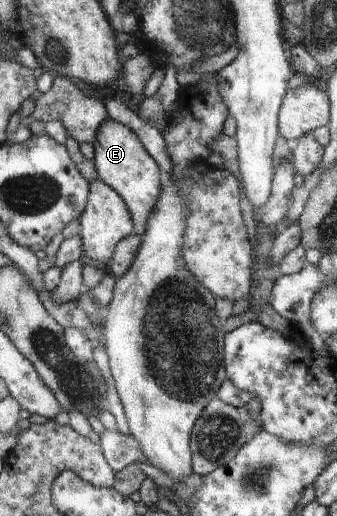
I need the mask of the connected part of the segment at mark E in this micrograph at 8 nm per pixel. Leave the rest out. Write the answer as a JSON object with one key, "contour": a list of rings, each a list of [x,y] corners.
{"contour":[[[111,118],[100,126],[95,141],[91,145],[94,147],[92,161],[98,177],[123,197],[134,220],[134,234],[141,236],[143,240],[150,216],[156,210],[156,204],[162,194],[158,164],[150,158],[150,154],[138,142],[138,137],[134,136],[132,130],[128,130],[126,125]]]}

